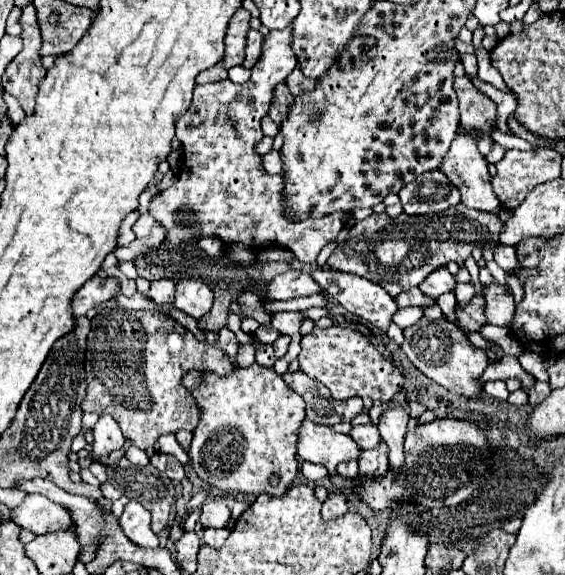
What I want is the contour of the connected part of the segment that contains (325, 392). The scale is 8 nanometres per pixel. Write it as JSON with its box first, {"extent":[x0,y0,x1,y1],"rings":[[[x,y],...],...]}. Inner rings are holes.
{"extent":[285,373,363,425],"rings":[[[285,373],[285,383],[299,393],[307,403],[307,419],[317,425],[335,425],[343,421],[353,421],[359,413],[363,413],[363,399],[351,397],[347,401],[335,401],[329,389],[307,377],[305,373]]]}

